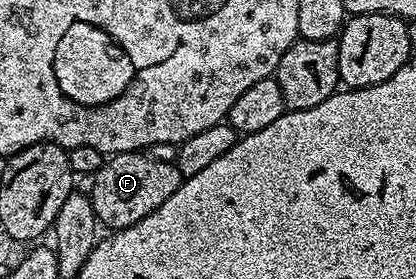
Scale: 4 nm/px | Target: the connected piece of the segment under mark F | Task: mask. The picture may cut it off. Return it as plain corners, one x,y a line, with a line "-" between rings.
118,152
109,155
103,166
94,174
90,195
94,214
101,225
108,230
119,230
134,226
146,214
154,214
174,190
178,190
182,177
171,159
155,160
152,154

